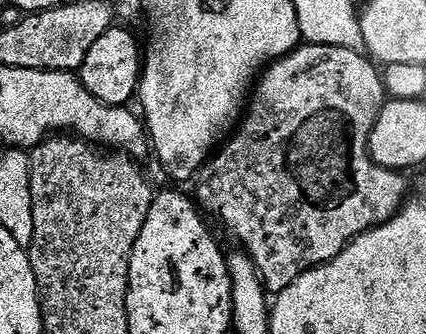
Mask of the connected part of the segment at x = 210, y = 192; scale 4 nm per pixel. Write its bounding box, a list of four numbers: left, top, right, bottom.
[195,43,409,293]

